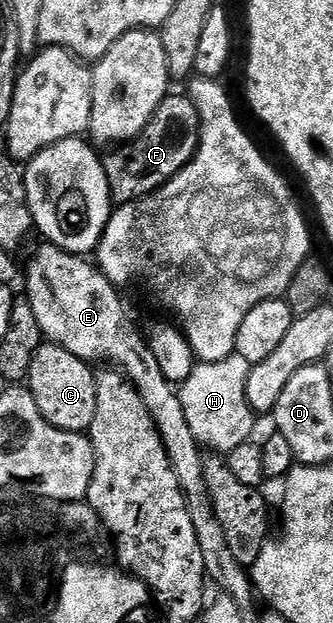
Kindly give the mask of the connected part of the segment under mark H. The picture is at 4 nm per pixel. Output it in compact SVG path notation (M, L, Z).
M230 355L221 362L200 363L178 390L186 423L200 446L228 455L252 438L255 415L247 403L247 381L251 364L240 355Z

